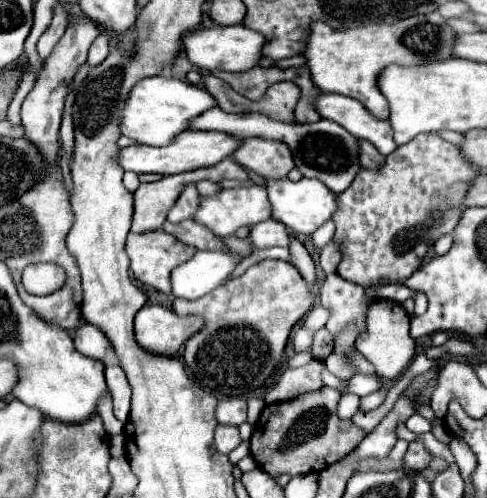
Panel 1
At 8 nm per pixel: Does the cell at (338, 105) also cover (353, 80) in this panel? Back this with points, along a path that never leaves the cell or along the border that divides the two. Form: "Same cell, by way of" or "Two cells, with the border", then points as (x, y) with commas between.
Two cells, with the border (322, 92), (340, 94), (359, 100), (377, 118), (389, 119)

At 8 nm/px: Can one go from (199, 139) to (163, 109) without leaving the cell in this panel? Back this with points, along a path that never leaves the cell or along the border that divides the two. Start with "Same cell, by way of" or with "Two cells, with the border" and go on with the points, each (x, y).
Two cells, with the border (138, 144), (158, 147), (168, 146), (169, 144), (172, 144), (175, 141), (175, 138), (179, 134), (182, 134), (183, 132), (186, 132), (190, 129)

